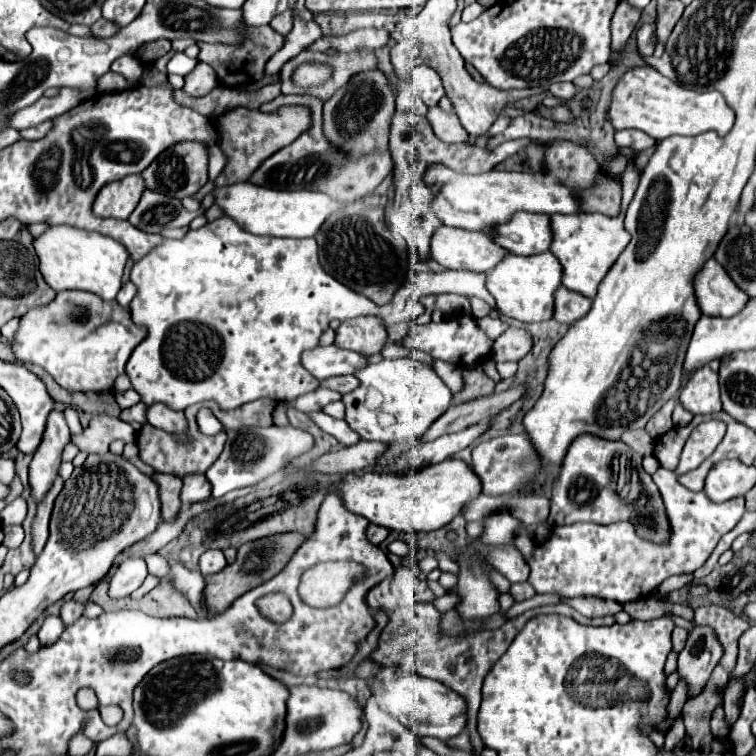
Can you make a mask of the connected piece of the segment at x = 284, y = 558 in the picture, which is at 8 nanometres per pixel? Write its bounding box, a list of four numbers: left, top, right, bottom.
[207,532,307,612]

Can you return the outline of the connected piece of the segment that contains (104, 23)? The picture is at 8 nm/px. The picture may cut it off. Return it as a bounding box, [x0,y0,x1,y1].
[91,18,121,38]

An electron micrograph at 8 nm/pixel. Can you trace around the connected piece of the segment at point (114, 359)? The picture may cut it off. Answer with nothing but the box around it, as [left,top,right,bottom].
[11,290,145,392]

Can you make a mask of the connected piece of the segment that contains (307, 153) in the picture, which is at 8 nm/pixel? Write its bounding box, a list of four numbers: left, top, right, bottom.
[249,96,391,200]

